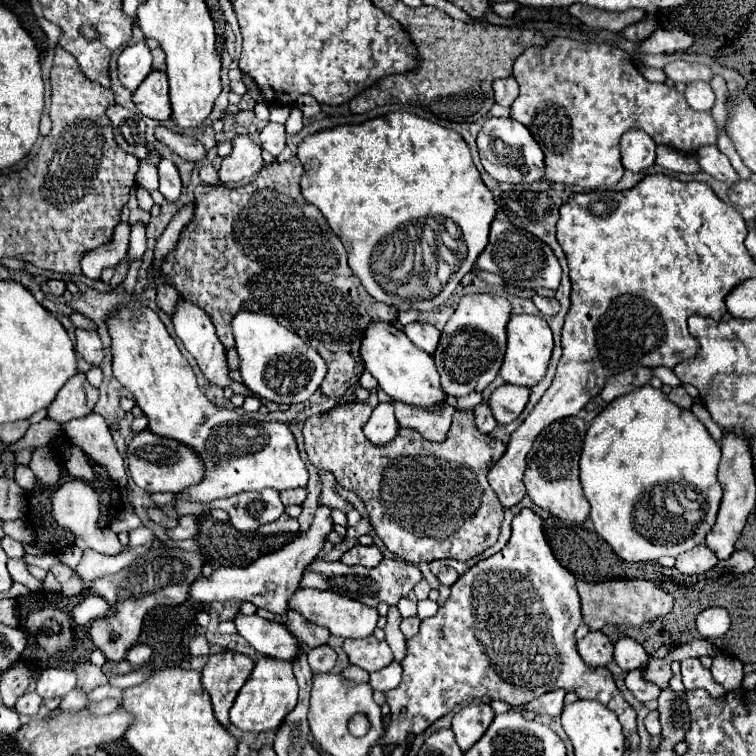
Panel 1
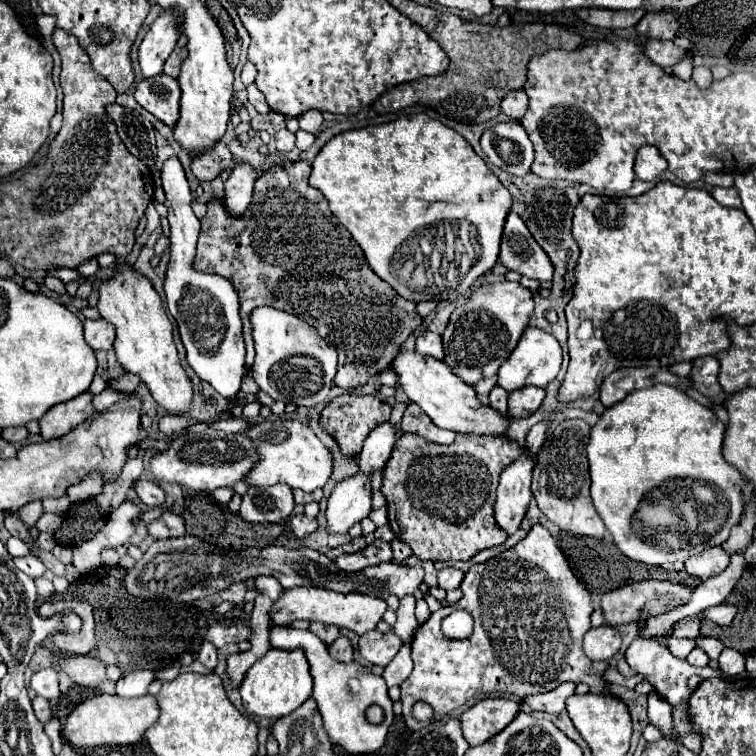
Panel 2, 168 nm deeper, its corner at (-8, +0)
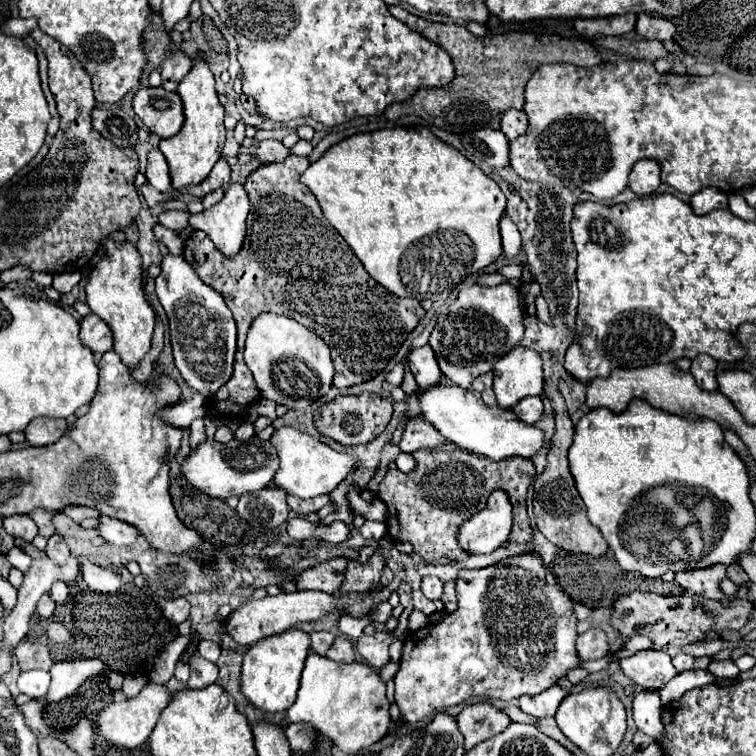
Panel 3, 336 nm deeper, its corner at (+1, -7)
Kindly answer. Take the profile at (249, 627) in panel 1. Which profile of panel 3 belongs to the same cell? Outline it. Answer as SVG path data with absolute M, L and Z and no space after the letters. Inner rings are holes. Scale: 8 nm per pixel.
M309 652L301 676L301 688L297 692L297 704L287 710L287 720L283 720L281 726L287 726L291 722L311 724L327 738L331 738L339 750L357 754L359 750L379 742L389 730L391 702L387 700L385 690L385 682L371 666L363 662L339 664L325 656Z

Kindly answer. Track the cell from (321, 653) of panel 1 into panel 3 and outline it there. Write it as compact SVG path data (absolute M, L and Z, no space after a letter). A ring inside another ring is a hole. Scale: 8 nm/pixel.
M337 636L331 650L327 652L327 658L331 658L333 662L341 662L341 664L349 664L355 660L355 652L353 652L353 642L347 636Z

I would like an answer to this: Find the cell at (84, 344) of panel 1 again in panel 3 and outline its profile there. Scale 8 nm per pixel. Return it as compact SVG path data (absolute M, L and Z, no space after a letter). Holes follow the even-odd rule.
M89 314L81 322L81 340L87 344L95 354L105 354L113 348L113 332L99 316Z

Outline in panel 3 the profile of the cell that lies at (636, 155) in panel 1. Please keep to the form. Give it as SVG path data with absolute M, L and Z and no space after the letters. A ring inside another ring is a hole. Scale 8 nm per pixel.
M639 160L629 174L629 184L627 186L637 196L649 196L659 188L659 184L661 184L659 166L655 164L655 160Z

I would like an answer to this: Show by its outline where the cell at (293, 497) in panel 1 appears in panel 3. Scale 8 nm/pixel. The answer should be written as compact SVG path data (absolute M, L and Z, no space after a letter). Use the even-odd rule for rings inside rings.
M289 496L287 502L289 502L289 508L293 512L297 512L299 516L307 516L307 514L321 510L321 506L325 506L331 500L329 500L329 496L317 496L317 498L311 498L311 500L301 500L297 496Z

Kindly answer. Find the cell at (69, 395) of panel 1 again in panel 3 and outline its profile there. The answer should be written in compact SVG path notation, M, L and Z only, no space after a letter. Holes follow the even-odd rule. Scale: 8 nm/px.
M35 418L25 428L25 438L27 438L27 442L31 446L47 446L47 444L53 444L55 440L59 440L65 430L67 430L67 422L65 420Z

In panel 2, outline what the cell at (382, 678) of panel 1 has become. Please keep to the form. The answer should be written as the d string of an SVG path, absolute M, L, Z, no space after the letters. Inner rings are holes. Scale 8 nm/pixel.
M402 647L398 651L398 655L394 657L394 661L384 667L384 681L388 687L392 685L402 685L402 681L412 673L412 659L410 659L410 647Z

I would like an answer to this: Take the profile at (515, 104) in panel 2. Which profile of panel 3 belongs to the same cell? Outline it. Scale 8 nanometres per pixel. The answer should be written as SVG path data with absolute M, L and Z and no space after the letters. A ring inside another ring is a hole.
M507 110L503 114L501 130L507 136L507 140L515 140L517 136L525 134L527 126L529 126L529 122L527 122L527 114L523 110Z

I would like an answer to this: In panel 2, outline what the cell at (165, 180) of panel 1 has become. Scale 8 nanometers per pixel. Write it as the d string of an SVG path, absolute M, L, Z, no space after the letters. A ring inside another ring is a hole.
M172 157L164 163L162 171L162 187L166 191L166 209L170 221L170 263L166 271L164 291L172 317L178 323L182 343L186 347L188 365L196 371L196 375L210 383L222 397L232 399L240 391L240 379L244 373L244 339L242 339L242 321L238 313L238 295L228 279L198 273L192 269L196 239L200 233L200 221L192 211L192 195L184 175L184 169L178 157Z

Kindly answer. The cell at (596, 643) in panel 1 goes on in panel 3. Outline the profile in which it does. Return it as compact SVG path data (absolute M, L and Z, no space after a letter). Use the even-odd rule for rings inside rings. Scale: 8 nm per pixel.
M589 628L587 632L577 636L577 654L581 660L597 660L607 656L609 644L607 636L599 628Z

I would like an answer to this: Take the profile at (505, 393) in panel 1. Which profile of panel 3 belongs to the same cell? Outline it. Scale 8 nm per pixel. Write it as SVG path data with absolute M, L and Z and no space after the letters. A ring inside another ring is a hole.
M541 396L523 398L519 404L513 406L513 412L515 412L515 416L519 416L519 420L535 424L543 414L543 400L541 400Z

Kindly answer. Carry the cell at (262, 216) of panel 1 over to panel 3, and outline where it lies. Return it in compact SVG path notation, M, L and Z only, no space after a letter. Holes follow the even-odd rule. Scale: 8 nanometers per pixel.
M289 156L283 162L259 166L249 174L245 190L251 202L247 236L239 256L223 256L209 236L195 230L185 240L185 260L197 276L215 288L231 308L239 338L235 372L215 396L215 406L207 406L217 418L243 420L249 406L261 398L251 370L243 362L243 342L251 322L265 312L283 314L307 326L331 348L335 364L333 386L347 388L375 378L397 354L411 330L425 316L419 300L399 298L365 272L341 234L325 220L317 198L299 182L309 158Z

